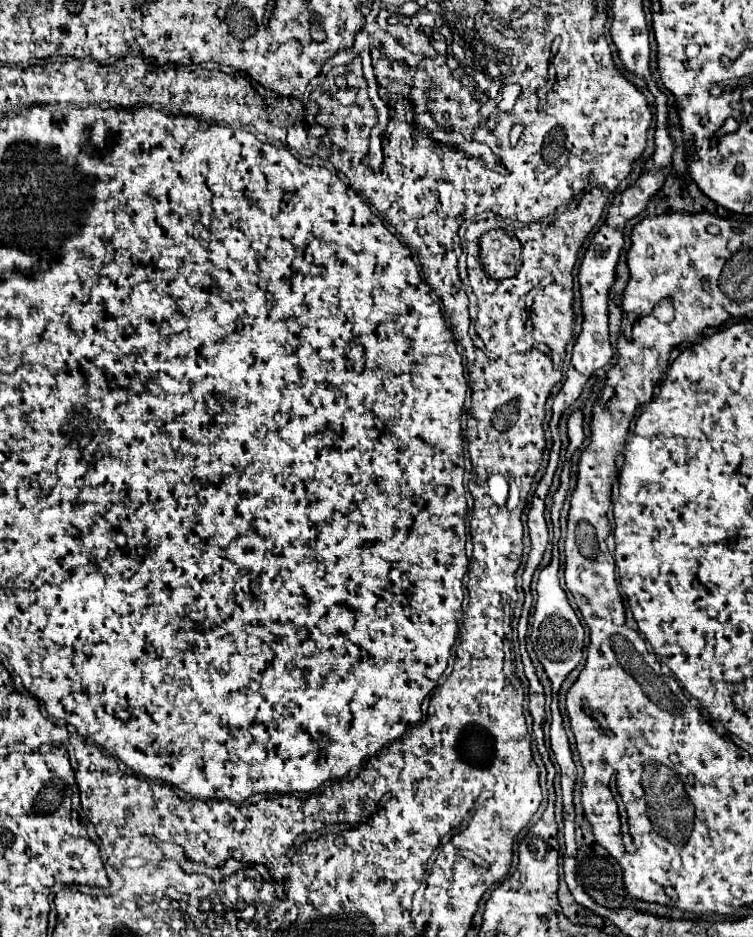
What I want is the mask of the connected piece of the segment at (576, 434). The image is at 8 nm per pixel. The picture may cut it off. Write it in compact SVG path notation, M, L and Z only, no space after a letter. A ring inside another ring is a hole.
M573 411L569 421L567 421L567 429L569 429L569 449L567 449L567 461L573 455L573 451L585 441L585 427L583 427L583 413L581 411Z

